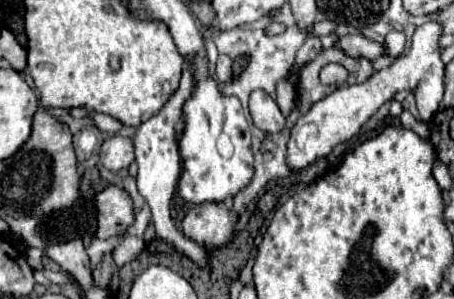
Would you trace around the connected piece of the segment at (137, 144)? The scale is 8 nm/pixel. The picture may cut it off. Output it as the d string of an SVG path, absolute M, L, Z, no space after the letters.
M187 56L187 64L185 64L183 76L181 76L181 86L177 88L177 92L169 98L169 102L155 116L151 116L149 120L145 120L143 124L137 126L137 132L133 136L133 148L135 148L137 166L139 166L137 188L139 188L139 194L145 198L145 202L151 208L155 230L157 230L157 238L171 242L177 250L181 250L183 254L187 254L199 266L207 266L207 254L205 254L205 250L201 250L199 244L189 242L183 236L183 232L179 232L173 226L173 220L171 220L171 200L175 196L179 174L181 174L181 156L179 156L179 146L175 142L177 140L175 124L181 118L181 114L183 114L185 102L193 96L193 90L195 90L195 60L191 60Z

